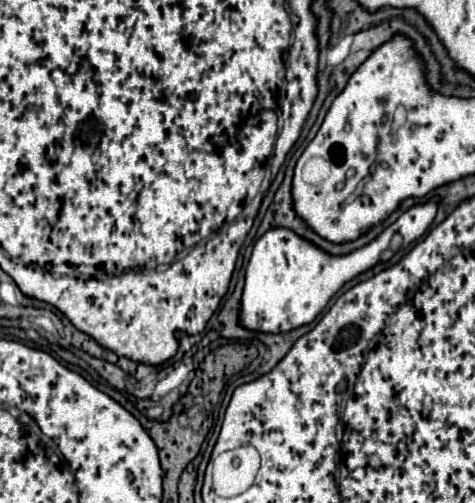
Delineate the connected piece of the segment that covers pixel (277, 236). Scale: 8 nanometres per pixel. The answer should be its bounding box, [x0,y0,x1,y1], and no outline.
[241,195,441,333]

